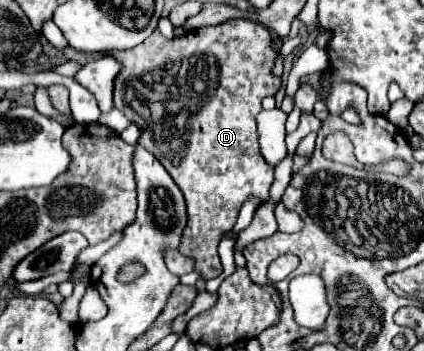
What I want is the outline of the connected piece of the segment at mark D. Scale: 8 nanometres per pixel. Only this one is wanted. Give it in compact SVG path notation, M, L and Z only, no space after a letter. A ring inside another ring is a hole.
M229 19L221 25L213 25L213 27L199 27L199 29L191 29L187 31L183 37L173 37L173 39L167 39L163 37L159 31L153 31L153 35L149 35L149 39L145 39L145 43L137 45L135 49L129 49L129 51L107 51L107 55L111 55L113 59L117 59L121 63L121 75L117 75L115 79L115 89L113 89L113 105L131 121L139 127L141 131L141 137L139 137L139 145L149 149L159 161L161 165L169 171L169 175L173 177L173 181L177 183L177 187L181 189L183 197L185 197L185 203L187 203L187 219L189 223L185 225L185 231L181 235L181 245L179 245L179 251L181 255L193 259L193 271L201 275L203 281L211 279L211 277L219 277L223 273L223 267L221 267L221 261L219 261L219 255L217 255L217 245L223 237L223 233L227 233L229 229L233 229L235 221L237 221L237 215L239 215L239 209L243 205L243 201L249 197L249 195L257 195L261 199L267 199L269 195L269 187L273 183L273 165L267 165L265 159L261 157L259 153L259 145L257 145L257 127L255 127L255 115L261 111L261 101L263 97L267 95L273 95L281 89L281 79L273 77L271 75L271 67L277 59L277 53L271 49L271 35L269 31L265 31L263 25L259 23L253 23L249 19Z

